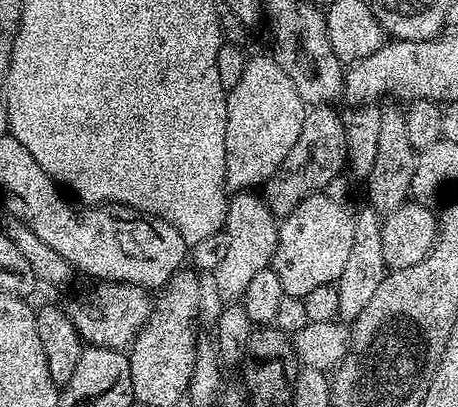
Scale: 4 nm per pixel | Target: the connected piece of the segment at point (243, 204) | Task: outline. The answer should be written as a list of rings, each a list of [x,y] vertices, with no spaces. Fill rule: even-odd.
[[[249,190],[229,196],[224,224],[226,248],[214,267],[214,287],[223,295],[223,300],[241,300],[244,289],[248,289],[255,273],[273,264],[279,226],[279,220],[270,212],[261,194]]]

